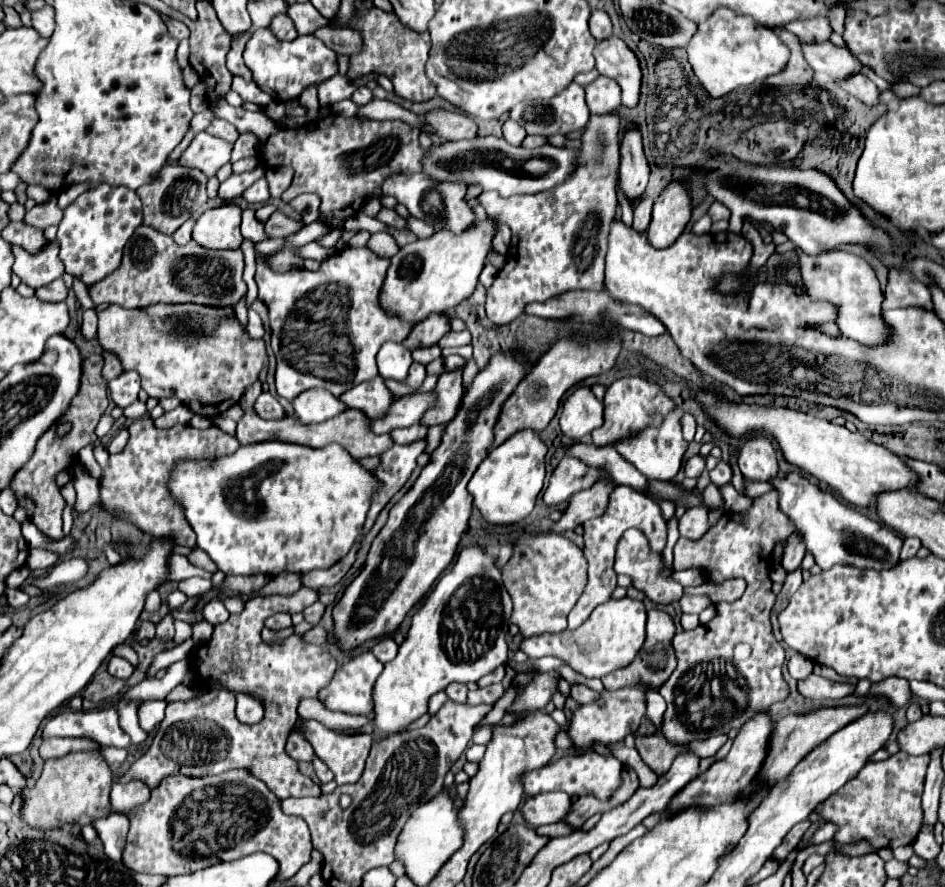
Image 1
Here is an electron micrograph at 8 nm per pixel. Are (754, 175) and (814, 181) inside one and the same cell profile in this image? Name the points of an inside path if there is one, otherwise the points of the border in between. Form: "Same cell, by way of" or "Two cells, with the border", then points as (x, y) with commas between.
Same cell, by way of (784, 179)

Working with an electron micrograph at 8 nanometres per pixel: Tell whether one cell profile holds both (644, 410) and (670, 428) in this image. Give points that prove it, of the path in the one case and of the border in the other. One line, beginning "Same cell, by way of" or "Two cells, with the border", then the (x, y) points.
Two cells, with the border (612, 445), (616, 440), (634, 435), (637, 431), (642, 431), (644, 428), (658, 427), (662, 423), (663, 417), (668, 412), (671, 412), (676, 404)

